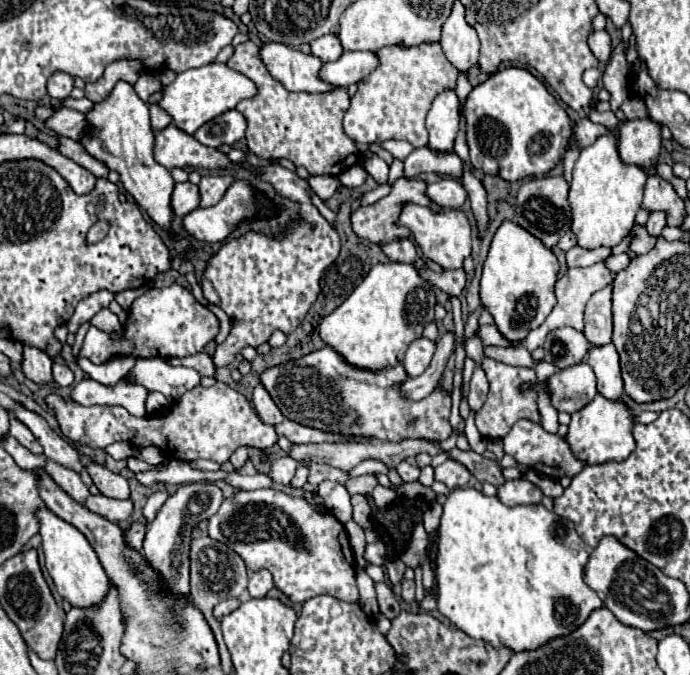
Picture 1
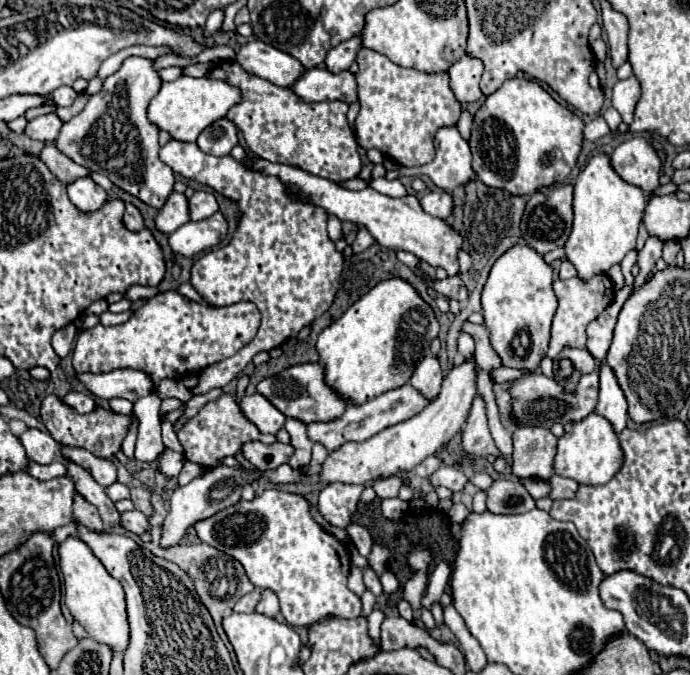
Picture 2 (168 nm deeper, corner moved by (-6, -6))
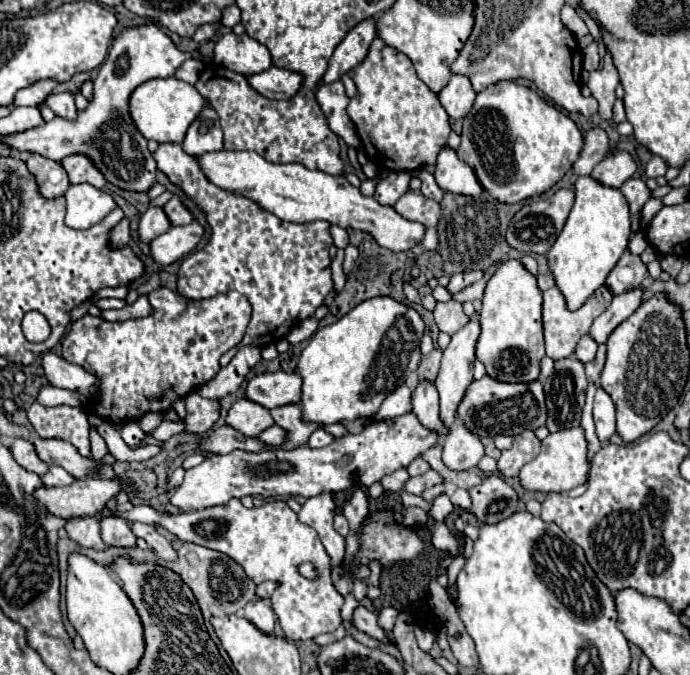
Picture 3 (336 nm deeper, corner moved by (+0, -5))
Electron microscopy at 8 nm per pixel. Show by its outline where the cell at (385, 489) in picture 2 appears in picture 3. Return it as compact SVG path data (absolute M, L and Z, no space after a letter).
M400 467L400 469L396 469L392 475L386 475L384 479L382 479L382 485L384 485L384 489L386 491L394 491L394 493L398 493L402 487L404 487L404 483L408 481L408 471L406 471L406 467Z

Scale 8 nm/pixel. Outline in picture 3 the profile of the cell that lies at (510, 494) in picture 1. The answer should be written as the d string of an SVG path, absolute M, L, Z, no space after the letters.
M498 475L486 477L470 491L470 513L478 523L500 523L510 517L518 507L516 491Z

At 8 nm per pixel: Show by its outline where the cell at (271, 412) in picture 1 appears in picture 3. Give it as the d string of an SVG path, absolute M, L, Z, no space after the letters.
M248 399L236 401L228 413L226 413L226 425L240 431L246 437L258 437L264 429L274 425L274 419L270 417L270 411L266 407L260 407L258 403L252 403Z

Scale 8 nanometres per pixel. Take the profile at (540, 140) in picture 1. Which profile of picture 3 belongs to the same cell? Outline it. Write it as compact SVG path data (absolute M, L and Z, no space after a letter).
M504 81L490 85L476 95L472 111L464 117L462 143L458 157L468 163L482 187L500 203L520 203L524 199L542 195L550 191L572 167L584 147L584 137L576 123L564 115L558 107L546 103L536 91L516 85L514 81Z

